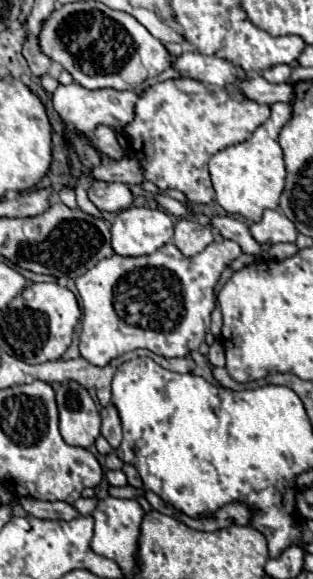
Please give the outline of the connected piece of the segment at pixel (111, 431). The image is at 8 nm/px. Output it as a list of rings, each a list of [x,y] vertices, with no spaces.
[[[106,404],[102,410],[102,436],[110,442],[110,446],[116,450],[122,442],[122,426],[120,416],[116,414],[116,408],[112,404]]]

